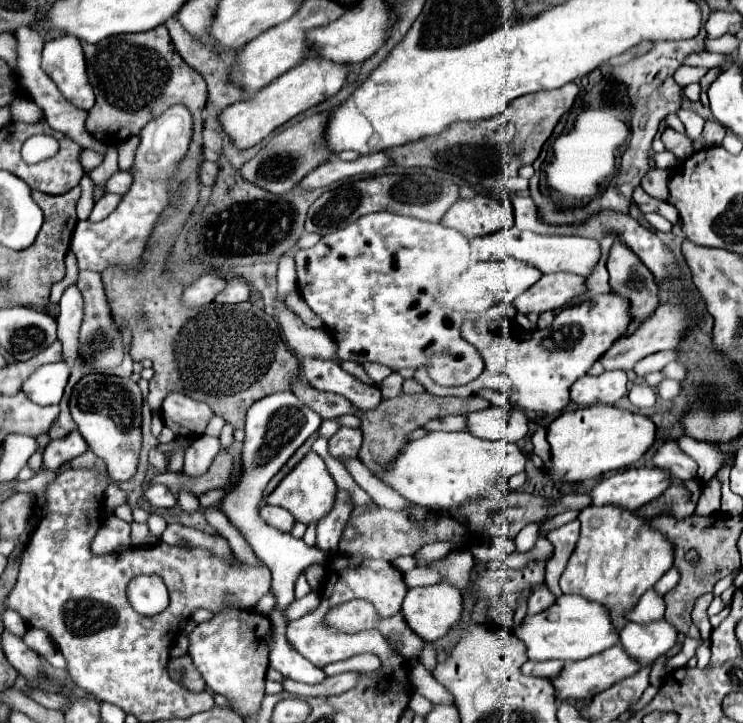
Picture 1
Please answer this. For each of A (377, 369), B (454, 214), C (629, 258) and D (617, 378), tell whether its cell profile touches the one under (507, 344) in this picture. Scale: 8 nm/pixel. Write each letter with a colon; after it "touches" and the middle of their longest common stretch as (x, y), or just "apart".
A: apart
B: apart
C: touches (627, 299)
D: touches (572, 385)

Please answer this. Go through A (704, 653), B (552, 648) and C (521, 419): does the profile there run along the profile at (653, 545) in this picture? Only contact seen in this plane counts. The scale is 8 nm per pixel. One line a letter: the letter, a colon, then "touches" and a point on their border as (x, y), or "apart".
A: apart
B: touches (594, 602)
C: apart

